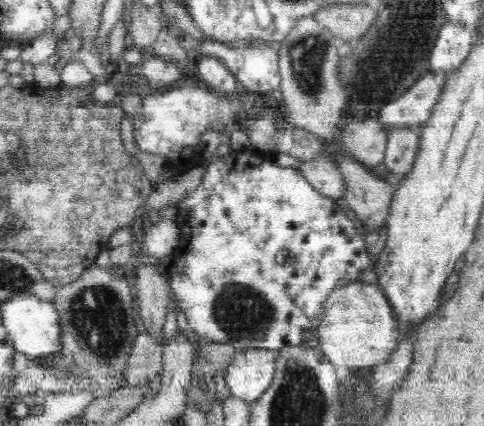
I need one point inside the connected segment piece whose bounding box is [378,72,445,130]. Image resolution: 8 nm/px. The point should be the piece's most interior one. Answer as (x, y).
(412, 109)

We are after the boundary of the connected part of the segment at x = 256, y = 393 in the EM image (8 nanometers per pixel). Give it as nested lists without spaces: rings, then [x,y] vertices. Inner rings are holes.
[[[247,347],[246,350],[236,351],[233,356],[234,362],[228,366],[227,374],[224,376],[224,381],[226,381],[231,395],[249,403],[258,400],[266,392],[266,388],[270,386],[274,378],[277,358],[278,350]]]

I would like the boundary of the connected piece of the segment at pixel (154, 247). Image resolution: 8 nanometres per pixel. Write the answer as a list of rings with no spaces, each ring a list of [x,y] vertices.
[[[163,220],[150,224],[141,236],[141,242],[146,252],[158,258],[172,255],[180,238],[180,229],[175,221]]]

